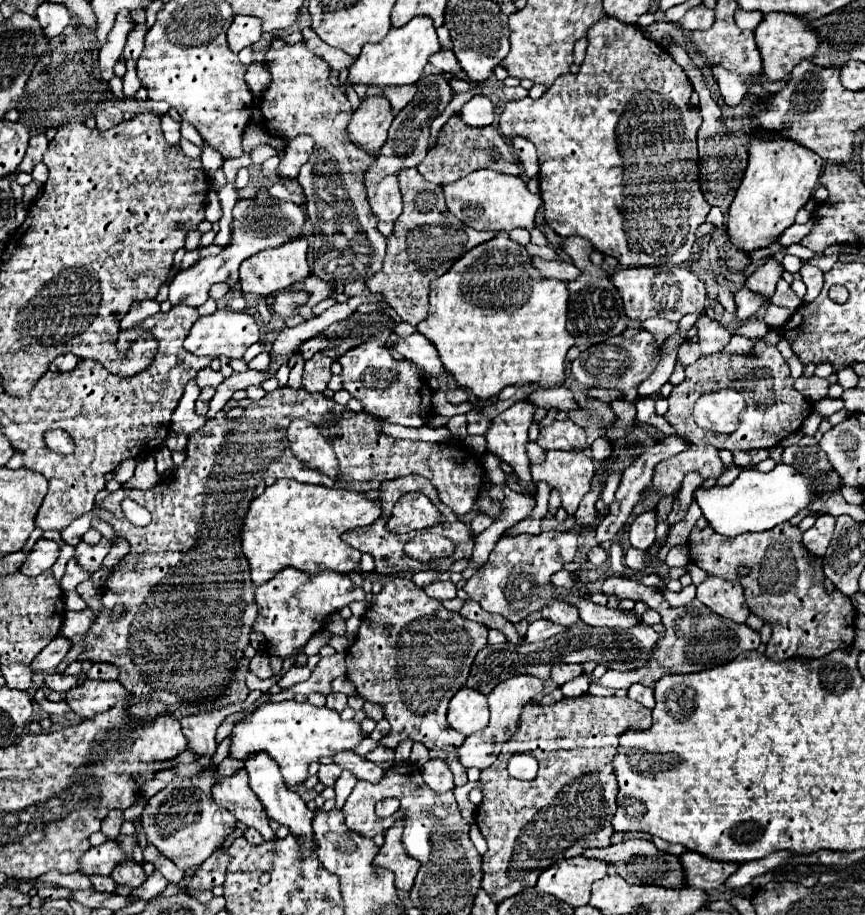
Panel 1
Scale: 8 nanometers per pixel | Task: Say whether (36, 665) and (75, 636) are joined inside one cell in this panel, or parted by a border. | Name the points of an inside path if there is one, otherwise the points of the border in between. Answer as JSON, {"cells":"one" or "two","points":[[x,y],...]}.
{"cells":"two","points":[[61,634],[64,635],[64,637],[67,637],[71,642]]}

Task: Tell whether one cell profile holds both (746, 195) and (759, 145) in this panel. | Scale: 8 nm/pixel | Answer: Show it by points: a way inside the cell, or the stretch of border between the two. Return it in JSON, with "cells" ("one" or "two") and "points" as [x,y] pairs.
{"cells":"one","points":[[758,176]]}

